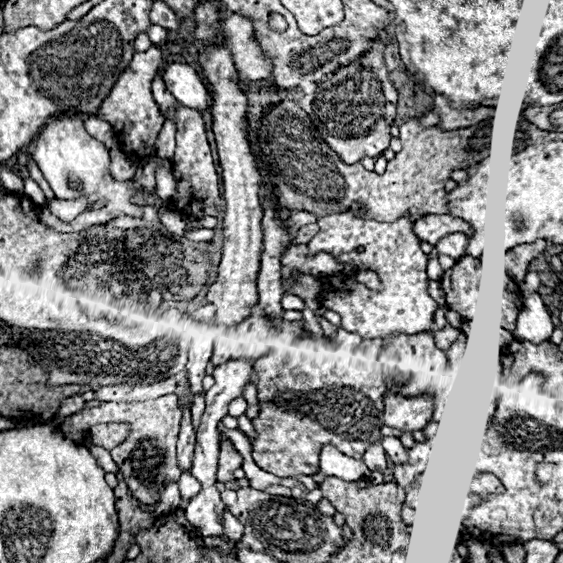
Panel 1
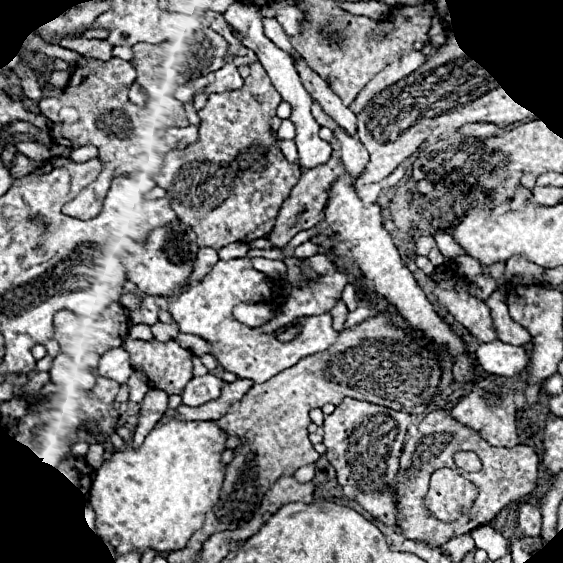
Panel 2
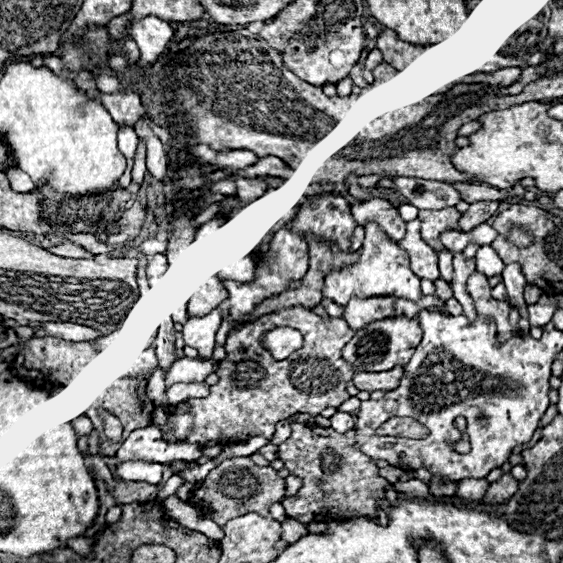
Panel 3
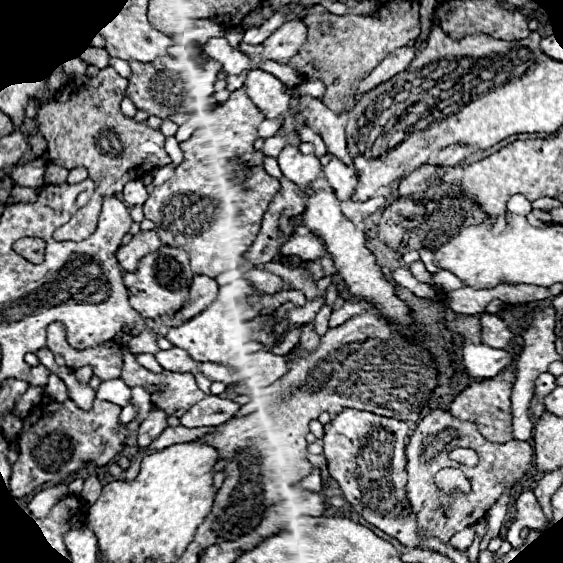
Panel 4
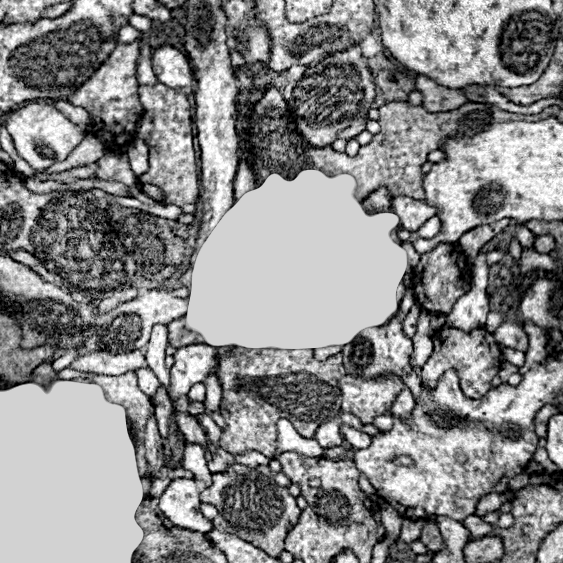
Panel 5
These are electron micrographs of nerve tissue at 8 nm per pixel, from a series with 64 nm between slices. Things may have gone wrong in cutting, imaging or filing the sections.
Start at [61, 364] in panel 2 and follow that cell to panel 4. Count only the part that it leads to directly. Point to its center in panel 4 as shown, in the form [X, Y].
[56, 390]

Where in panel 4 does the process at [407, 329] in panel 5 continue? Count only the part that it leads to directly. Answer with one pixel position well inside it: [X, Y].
[142, 344]

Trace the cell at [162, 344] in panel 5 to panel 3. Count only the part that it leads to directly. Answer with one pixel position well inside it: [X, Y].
[156, 271]

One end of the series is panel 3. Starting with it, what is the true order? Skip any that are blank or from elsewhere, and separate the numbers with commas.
3, 4, 2, 1, 5

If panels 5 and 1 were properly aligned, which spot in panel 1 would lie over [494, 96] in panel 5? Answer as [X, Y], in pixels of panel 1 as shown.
[530, 115]

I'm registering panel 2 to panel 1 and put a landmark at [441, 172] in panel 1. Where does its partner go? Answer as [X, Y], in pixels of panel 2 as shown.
[256, 445]

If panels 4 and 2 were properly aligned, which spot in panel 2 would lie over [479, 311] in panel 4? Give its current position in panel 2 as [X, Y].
[489, 301]

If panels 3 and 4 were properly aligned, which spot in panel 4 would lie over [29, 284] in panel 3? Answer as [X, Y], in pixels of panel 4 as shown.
[451, 91]

